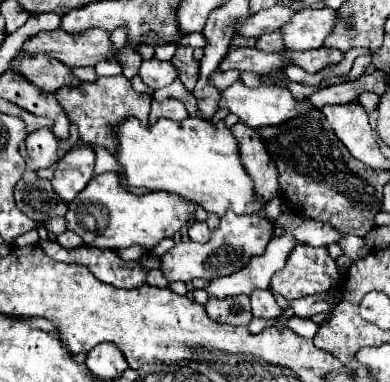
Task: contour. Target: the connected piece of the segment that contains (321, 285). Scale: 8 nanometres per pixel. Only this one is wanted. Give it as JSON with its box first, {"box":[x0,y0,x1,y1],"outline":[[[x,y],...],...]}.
{"box":[271,245,339,301],"outline":[[[297,245],[285,267],[273,275],[271,289],[291,301],[305,295],[325,293],[335,287],[337,279],[339,271],[329,257],[327,247]]]}

